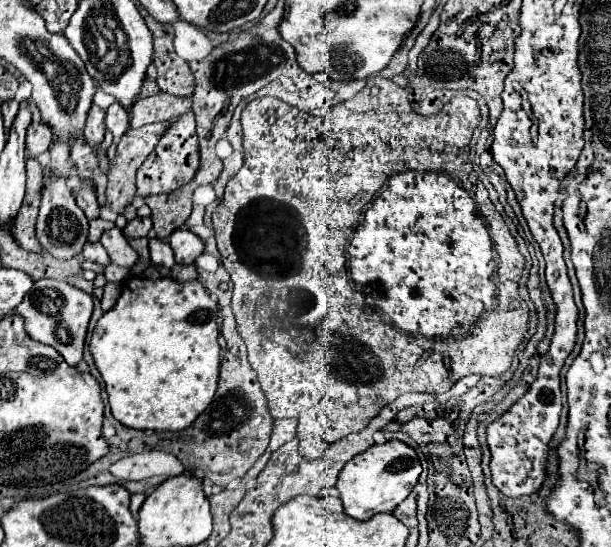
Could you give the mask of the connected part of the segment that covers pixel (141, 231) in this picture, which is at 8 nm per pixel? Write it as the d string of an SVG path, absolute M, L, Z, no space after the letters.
M135 217L131 223L127 223L127 227L123 229L123 233L127 235L127 237L147 237L149 235L149 231L151 231L151 227L153 227L153 223L151 223L151 219L149 217Z

